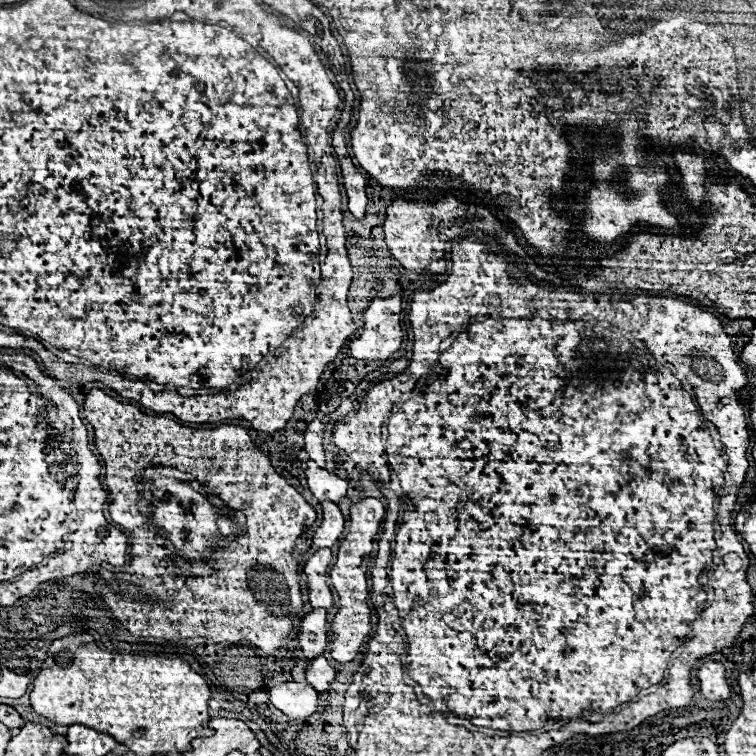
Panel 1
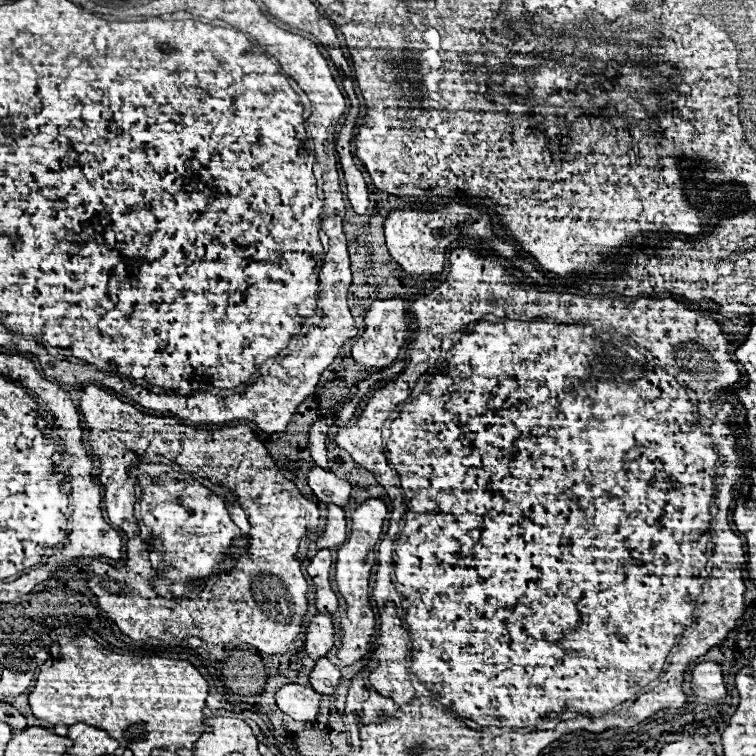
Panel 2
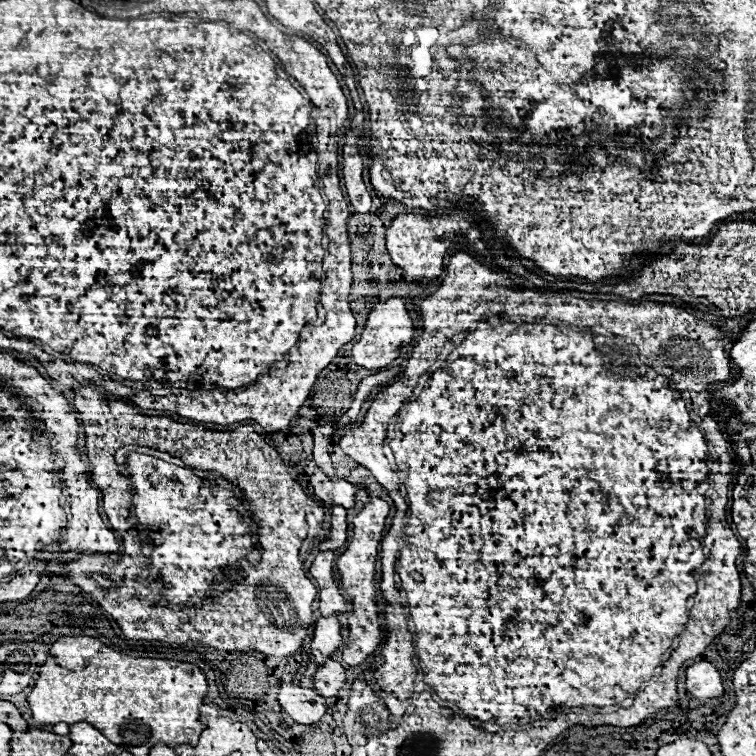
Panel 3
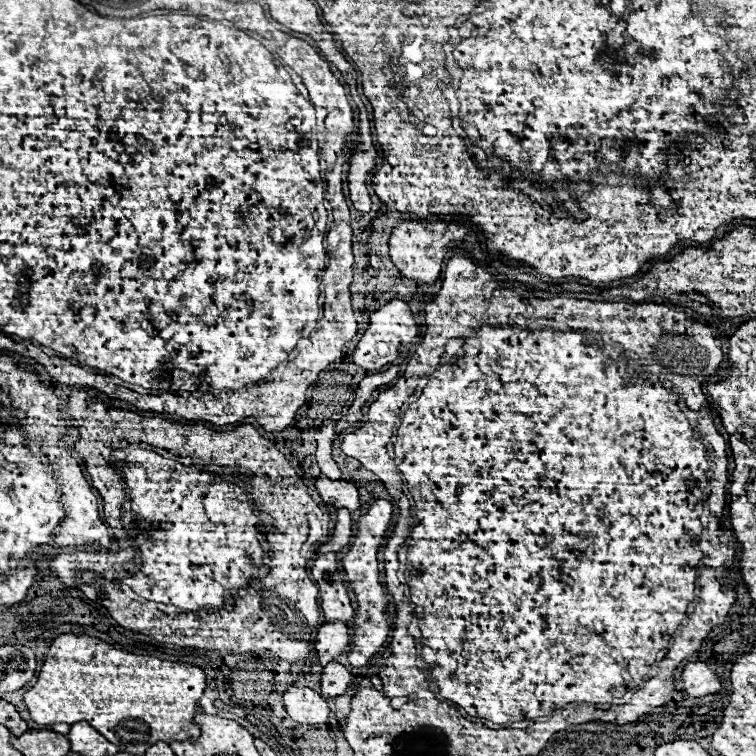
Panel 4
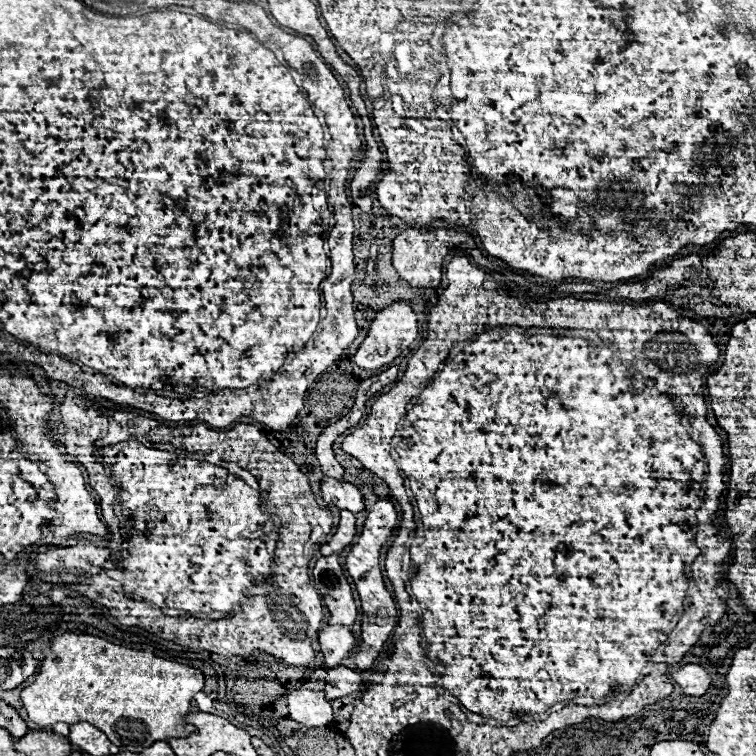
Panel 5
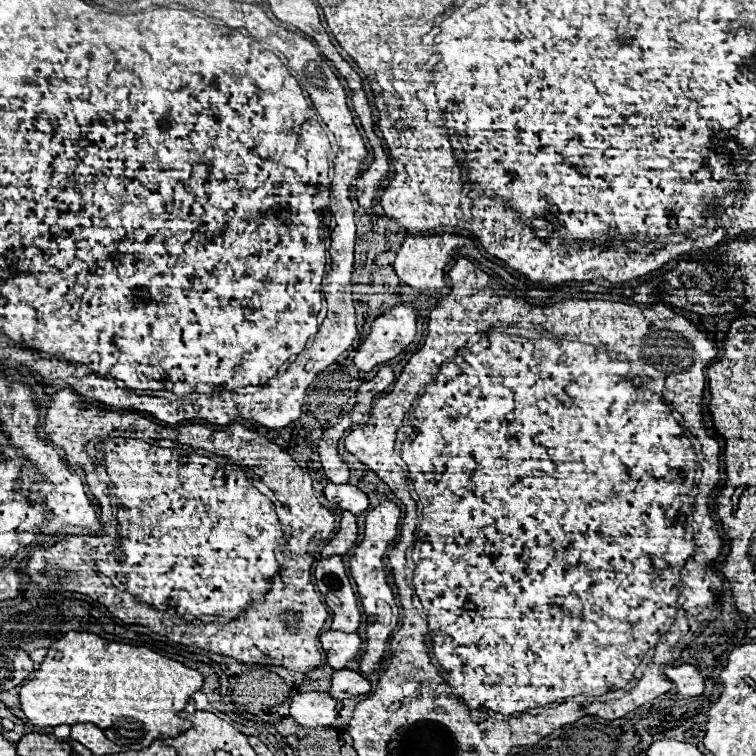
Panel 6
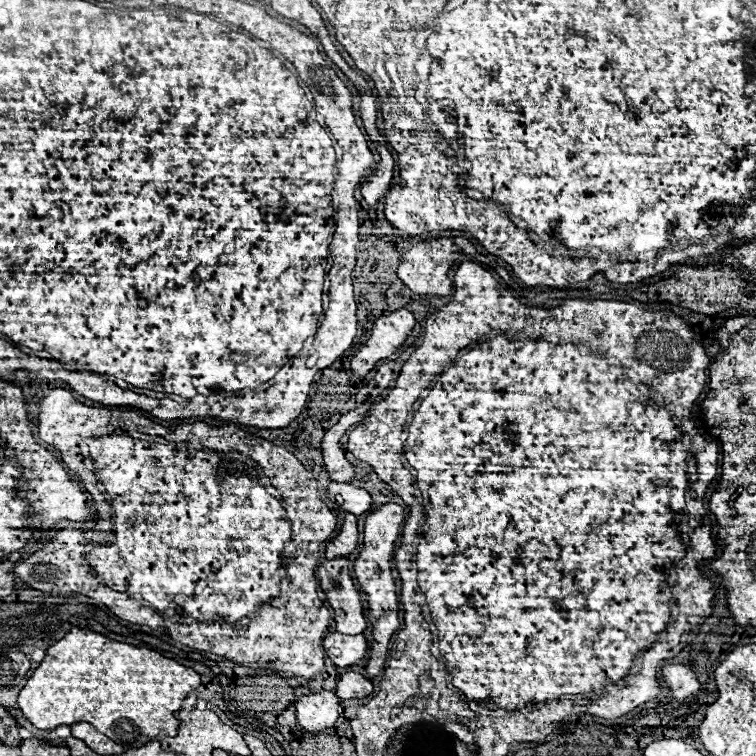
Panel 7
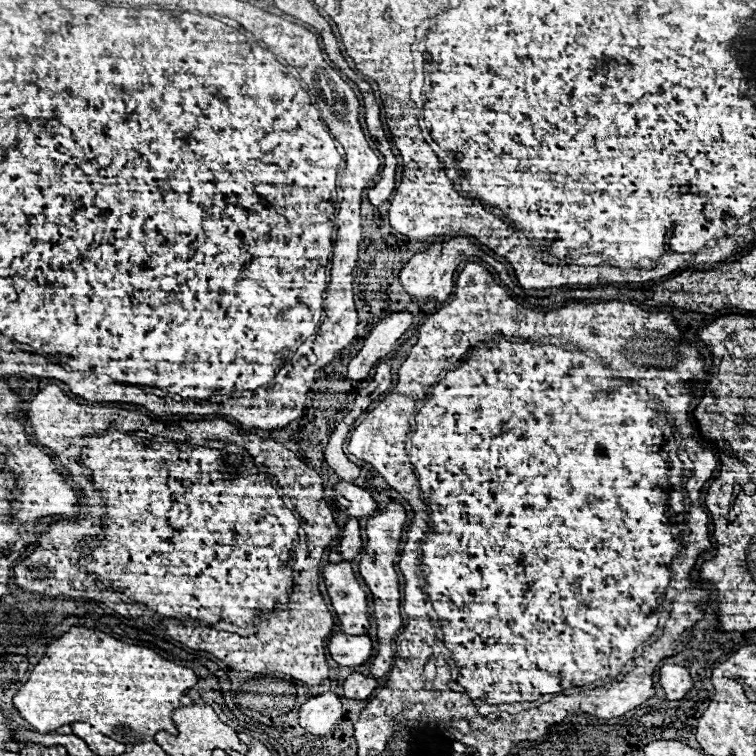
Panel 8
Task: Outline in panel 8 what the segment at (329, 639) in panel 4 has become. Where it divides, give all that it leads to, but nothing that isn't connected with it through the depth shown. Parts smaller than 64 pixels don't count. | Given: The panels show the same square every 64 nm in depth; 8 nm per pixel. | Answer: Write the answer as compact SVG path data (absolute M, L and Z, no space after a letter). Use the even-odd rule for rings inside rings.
M332 634L328 640L328 654L340 666L362 666L372 652L372 640L368 636Z

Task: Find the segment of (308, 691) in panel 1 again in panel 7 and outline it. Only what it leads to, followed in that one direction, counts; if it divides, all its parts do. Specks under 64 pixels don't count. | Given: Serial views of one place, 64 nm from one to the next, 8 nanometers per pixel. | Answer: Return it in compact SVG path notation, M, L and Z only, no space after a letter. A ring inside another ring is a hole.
M328 690L306 694L294 702L294 710L298 724L308 732L318 734L336 724L340 716L340 698Z

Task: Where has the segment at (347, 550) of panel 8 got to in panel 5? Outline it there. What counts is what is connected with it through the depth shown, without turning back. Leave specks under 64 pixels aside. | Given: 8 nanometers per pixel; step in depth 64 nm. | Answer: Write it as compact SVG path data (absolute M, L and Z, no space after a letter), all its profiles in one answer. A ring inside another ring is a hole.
M342 510L342 512L340 512L340 524L338 524L336 534L332 536L330 542L326 542L326 544L320 548L322 556L340 554L348 544L352 544L354 534L356 534L356 518L354 518L352 512Z

